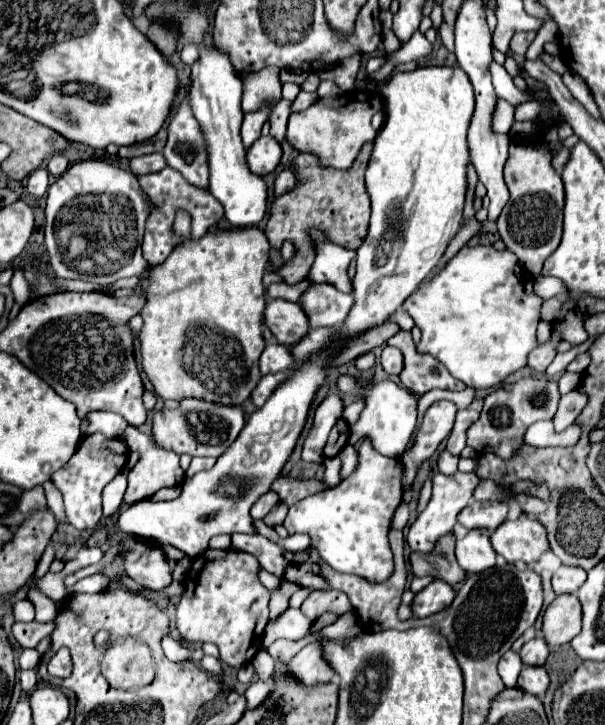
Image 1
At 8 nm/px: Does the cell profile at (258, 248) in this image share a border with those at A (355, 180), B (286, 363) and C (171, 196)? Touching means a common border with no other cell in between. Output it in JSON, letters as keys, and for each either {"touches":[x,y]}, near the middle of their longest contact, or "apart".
{"A":{"touches":[267,238]},"B":{"touches":[257,359]},"C":{"touches":[179,236]}}

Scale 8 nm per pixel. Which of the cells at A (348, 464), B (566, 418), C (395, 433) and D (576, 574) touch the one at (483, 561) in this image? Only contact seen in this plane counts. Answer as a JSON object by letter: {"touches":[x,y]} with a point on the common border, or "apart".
{"A":"apart","B":"apart","C":"apart","D":"apart"}

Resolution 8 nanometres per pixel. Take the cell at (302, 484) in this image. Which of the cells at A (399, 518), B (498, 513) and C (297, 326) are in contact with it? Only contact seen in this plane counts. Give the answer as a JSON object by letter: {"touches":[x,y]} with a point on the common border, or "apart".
{"A":"apart","B":"apart","C":"apart"}

